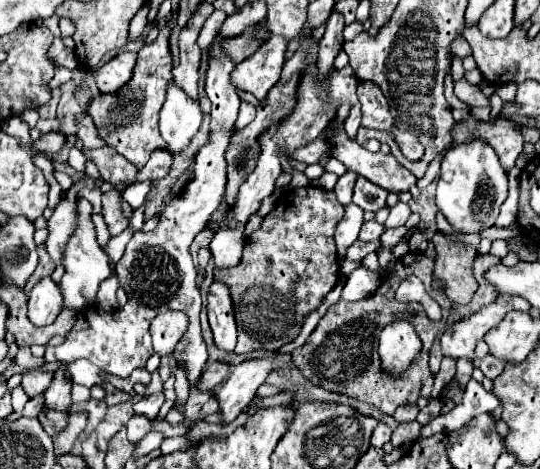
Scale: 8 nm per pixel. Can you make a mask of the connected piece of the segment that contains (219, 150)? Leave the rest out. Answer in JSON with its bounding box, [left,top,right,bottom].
[45,39,239,389]

